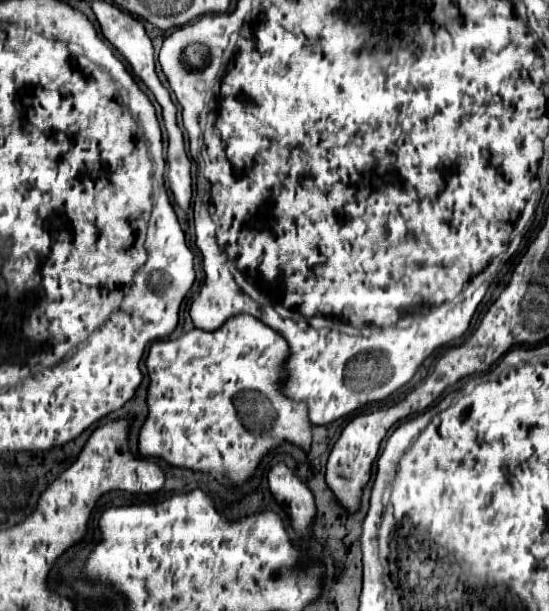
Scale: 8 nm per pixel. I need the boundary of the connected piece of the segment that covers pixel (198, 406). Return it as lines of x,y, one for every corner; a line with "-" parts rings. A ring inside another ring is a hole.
246,314
230,318
214,332
194,328
179,338
156,340
150,346
146,360
152,380
148,386
150,414
138,438
140,454
146,458
164,458
172,466
214,472
217,478
232,478
235,485
241,486
256,470
262,456
280,446
284,440
308,450
312,424
306,408
280,394
282,362
286,354
288,344
284,338
258,318

